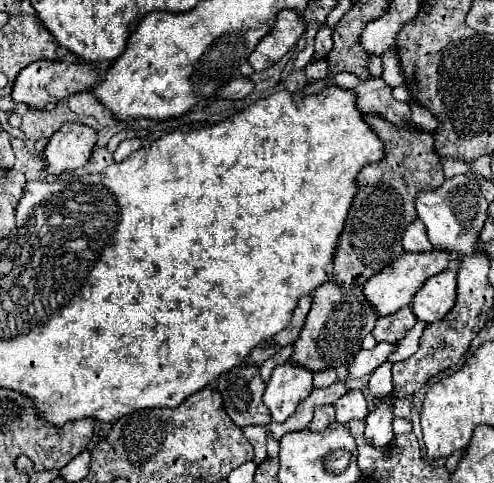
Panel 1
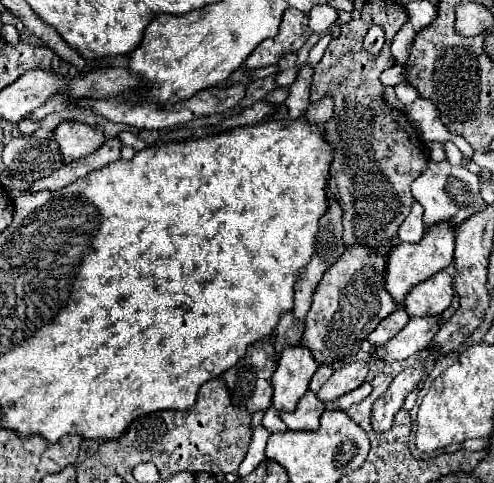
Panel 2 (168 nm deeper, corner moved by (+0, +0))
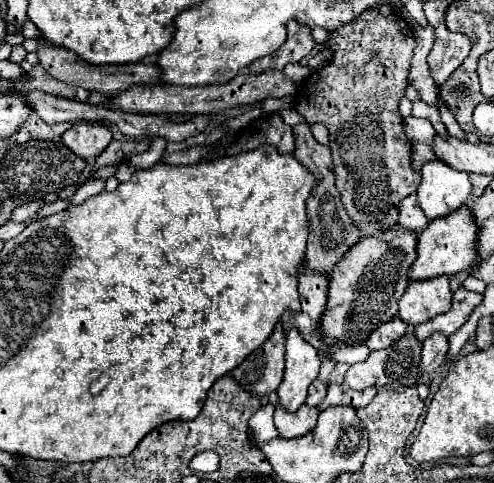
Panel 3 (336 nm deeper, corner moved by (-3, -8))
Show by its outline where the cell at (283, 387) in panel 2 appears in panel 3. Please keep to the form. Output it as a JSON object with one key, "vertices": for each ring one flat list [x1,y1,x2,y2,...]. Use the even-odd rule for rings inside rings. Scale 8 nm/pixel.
{"vertices":[[290,328,286,334,286,370,282,384,278,386,280,404,296,412,304,400,308,386,316,380,320,368,320,356,312,344,308,344,296,328]]}

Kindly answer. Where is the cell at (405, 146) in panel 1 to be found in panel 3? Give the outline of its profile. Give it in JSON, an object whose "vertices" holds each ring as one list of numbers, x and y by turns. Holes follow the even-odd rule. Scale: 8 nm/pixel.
{"vertices":[[372,8,370,12,364,12,356,22,350,22,350,24,344,24,336,30,330,32,328,40,326,40,326,46,332,50,332,58,318,70,314,70,300,86,298,94,296,94,296,102,294,102,294,110,300,112,306,122,322,122,328,130,330,130,330,150,332,150,332,162,334,162,334,174,336,174,336,188,340,192,340,198,342,198,342,204,348,212,348,216,356,222,356,226,362,230,362,236,372,236,374,232,378,230,386,230,386,228,392,228,394,224,398,224,398,204,402,198,406,198,408,194,414,194,418,184,420,184,420,172,414,172,412,166,410,166,410,140,406,138,404,134,404,128,402,128,402,116,398,112,398,104,400,104,400,98,404,96,406,92,406,86,408,86,408,72,410,72,410,60,412,60,412,50,416,48,416,40,414,40,414,32,412,28,408,26,408,22,398,16,398,14,388,14,384,16,382,12,376,12,376,8]]}

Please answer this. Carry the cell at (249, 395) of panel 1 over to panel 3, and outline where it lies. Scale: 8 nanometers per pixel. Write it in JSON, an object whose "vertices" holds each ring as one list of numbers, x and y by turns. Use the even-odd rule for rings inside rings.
{"vertices":[[278,322,272,336,260,348,256,348,256,352,246,356,244,362,232,370,232,376,238,380,242,388,252,390,256,396,266,396,278,388,278,384,282,382,282,372,284,372,284,330,282,324]]}

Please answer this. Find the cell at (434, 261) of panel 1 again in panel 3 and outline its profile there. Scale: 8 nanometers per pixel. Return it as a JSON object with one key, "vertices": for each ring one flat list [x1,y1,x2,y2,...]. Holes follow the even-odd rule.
{"vertices":[[468,206,460,208,460,212,452,212,452,216,444,216,440,220,430,220,428,226,418,234,418,258,410,270,412,280,428,280,434,276,450,276,462,270,470,270,478,258,478,226,474,222,474,214]]}

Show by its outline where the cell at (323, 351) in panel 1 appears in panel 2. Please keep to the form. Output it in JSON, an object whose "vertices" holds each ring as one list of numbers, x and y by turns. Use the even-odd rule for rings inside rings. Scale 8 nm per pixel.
{"vertices":[[353,246,323,274,311,310,305,318,305,332,301,346,309,348,315,362,335,364,349,362,361,350,361,342,377,328,377,324,397,310,393,298,385,290,385,256,389,250,371,252,365,246]]}

